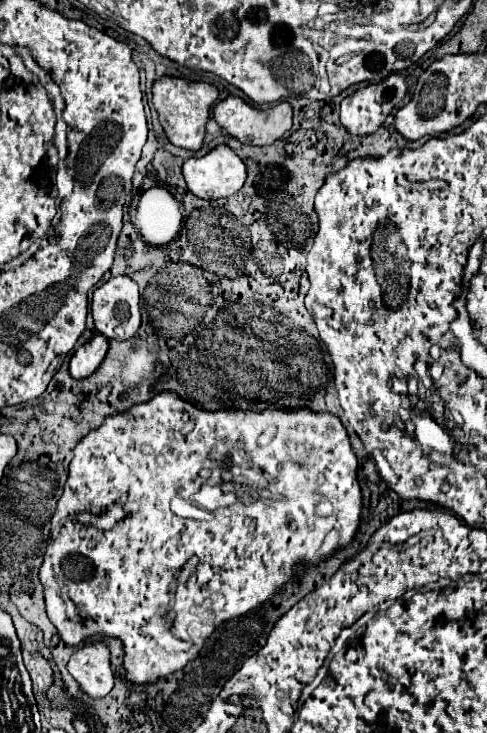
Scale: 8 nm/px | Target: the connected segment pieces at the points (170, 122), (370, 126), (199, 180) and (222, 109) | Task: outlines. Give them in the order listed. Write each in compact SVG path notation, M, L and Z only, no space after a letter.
M162 76L152 86L152 104L158 112L158 120L166 132L166 138L180 148L200 150L204 144L206 122L210 118L210 108L218 98L218 88L208 82L192 82L176 76Z
M390 74L378 84L368 84L346 96L340 104L342 126L352 134L376 132L388 114L404 100L408 82L402 74Z
M226 144L212 148L200 158L188 158L182 166L186 186L204 200L218 200L236 194L246 182L242 158Z
M228 96L224 100L220 100L214 110L212 110L212 118L234 138L238 138L244 144L254 144L254 146L266 146L276 142L278 138L282 138L290 128L292 128L292 106L288 102L278 102L276 106L268 108L268 110L260 110L250 106L246 100L242 100L240 96Z

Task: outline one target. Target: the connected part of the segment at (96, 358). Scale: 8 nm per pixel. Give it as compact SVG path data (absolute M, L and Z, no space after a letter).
M94 332L88 342L84 342L70 360L70 374L72 378L86 378L90 376L104 360L108 352L108 338L100 332Z

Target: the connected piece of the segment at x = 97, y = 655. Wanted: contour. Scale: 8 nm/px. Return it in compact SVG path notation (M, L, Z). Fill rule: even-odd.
M104 644L78 648L68 662L68 672L78 682L80 690L90 698L102 698L114 686L110 650Z

